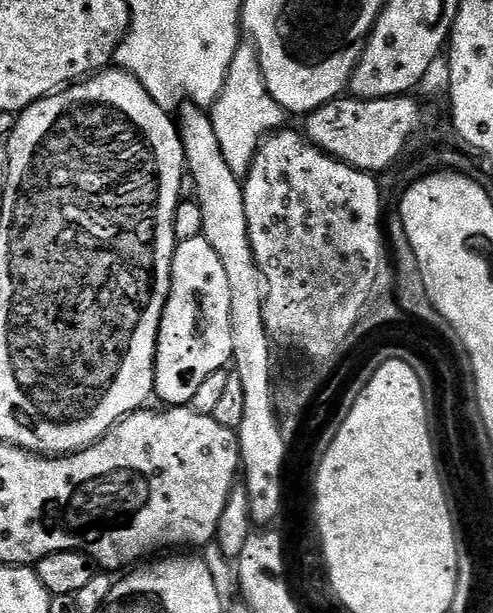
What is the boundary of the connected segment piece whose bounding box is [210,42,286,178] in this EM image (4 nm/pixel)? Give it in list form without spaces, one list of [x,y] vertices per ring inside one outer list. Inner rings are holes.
[[[244,42],[236,48],[220,99],[216,101],[210,115],[218,146],[222,146],[222,158],[226,158],[230,170],[234,170],[236,176],[246,176],[261,141],[281,129],[286,119],[284,108],[268,92],[255,45]]]

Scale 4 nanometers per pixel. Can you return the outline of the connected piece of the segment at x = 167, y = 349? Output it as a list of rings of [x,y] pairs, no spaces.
[[[203,234],[181,240],[174,254],[172,285],[156,343],[155,399],[165,400],[168,406],[191,405],[198,386],[210,374],[227,369],[231,359],[230,286],[226,270]]]

